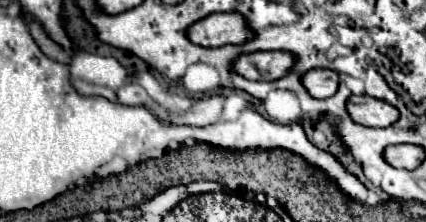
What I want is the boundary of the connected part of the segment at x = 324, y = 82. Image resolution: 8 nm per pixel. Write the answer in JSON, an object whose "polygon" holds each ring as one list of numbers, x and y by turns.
{"polygon":[[309,70,305,74,305,88,315,98,335,96,339,90,339,74,335,70]]}

